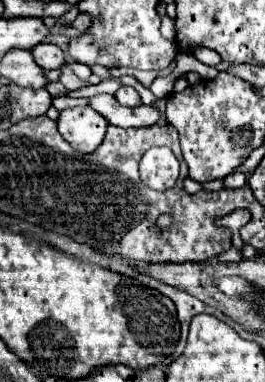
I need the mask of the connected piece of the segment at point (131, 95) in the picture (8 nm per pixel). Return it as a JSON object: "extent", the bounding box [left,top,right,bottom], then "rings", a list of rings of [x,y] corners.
{"extent":[115,87,141,107],"rings":[[[121,87],[121,89],[115,93],[115,99],[117,99],[121,105],[127,105],[127,107],[139,107],[139,105],[141,105],[141,97],[139,97],[139,93],[137,93],[133,87]]]}

